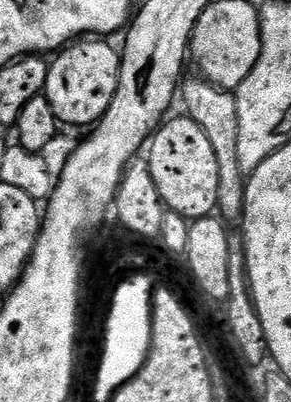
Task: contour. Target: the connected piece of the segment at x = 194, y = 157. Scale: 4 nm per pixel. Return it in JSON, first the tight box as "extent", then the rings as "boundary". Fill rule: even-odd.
{"extent":[148,115,220,221],"boundary":[[[185,115],[173,117],[163,120],[148,142],[150,170],[167,210],[195,221],[209,217],[217,210],[220,171],[216,167],[216,154],[208,143],[208,135],[200,131],[200,123]]]}

